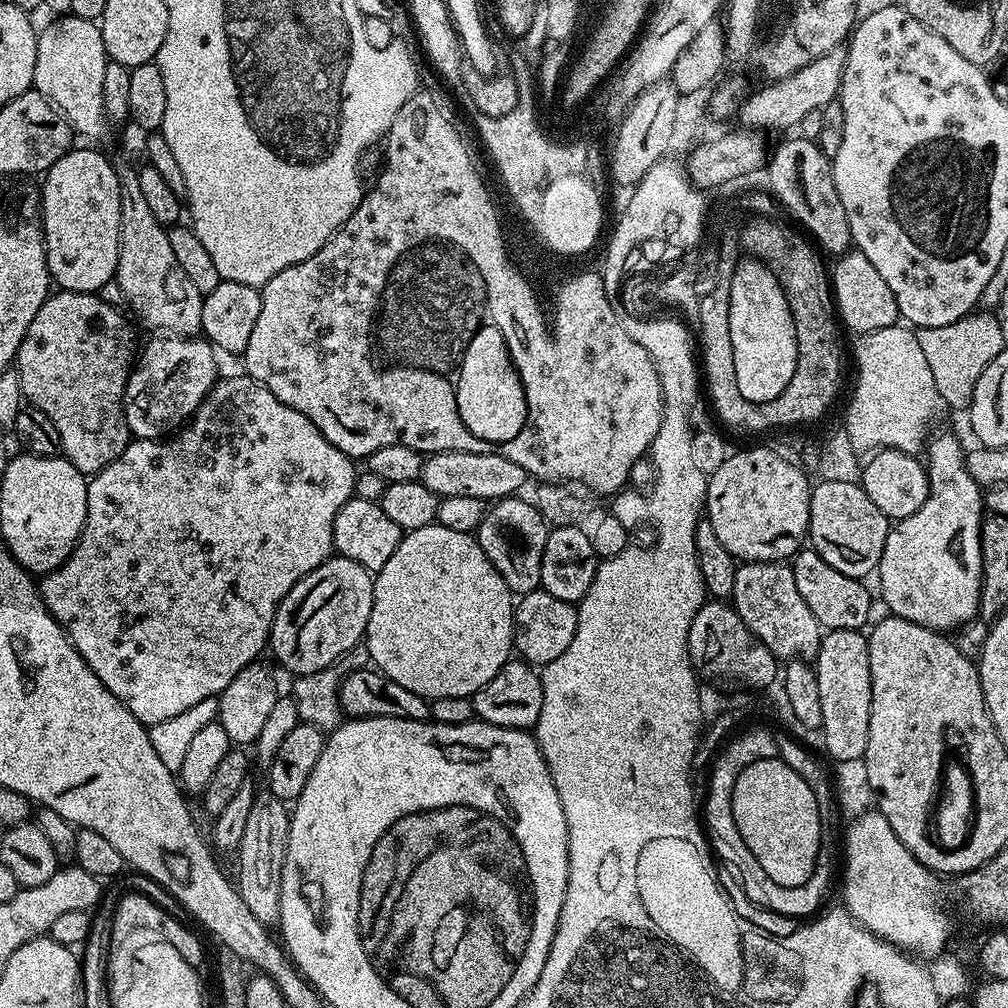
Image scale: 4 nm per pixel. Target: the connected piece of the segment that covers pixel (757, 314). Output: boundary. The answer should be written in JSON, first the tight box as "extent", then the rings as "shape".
{"extent":[730,258,796,403],"shape":[[[744,258],[730,278],[732,344],[736,344],[735,377],[738,378],[739,393],[754,403],[776,396],[776,392],[788,384],[792,364],[796,364],[792,320],[788,320],[788,308],[784,308],[784,296],[780,296],[774,276],[761,260]]]}

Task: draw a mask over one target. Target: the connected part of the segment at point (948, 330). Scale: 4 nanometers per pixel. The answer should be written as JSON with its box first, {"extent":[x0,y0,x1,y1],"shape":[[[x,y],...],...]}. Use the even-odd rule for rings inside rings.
{"extent":[915,310,1006,410],"shape":[[[976,310],[958,322],[950,322],[950,326],[915,329],[918,346],[922,346],[930,374],[934,374],[934,386],[938,386],[940,399],[947,407],[949,404],[952,408],[967,410],[970,406],[974,386],[978,378],[982,378],[982,370],[986,370],[986,366],[990,366],[1006,346],[1004,328],[999,322],[991,311]]]}

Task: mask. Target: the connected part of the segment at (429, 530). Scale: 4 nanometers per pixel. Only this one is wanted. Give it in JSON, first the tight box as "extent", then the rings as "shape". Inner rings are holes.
{"extent":[366,523,514,702],"shape":[[[434,523],[427,524],[404,535],[400,539],[398,550],[394,550],[394,554],[390,554],[386,566],[382,566],[382,570],[375,573],[372,586],[372,609],[370,610],[366,643],[371,663],[385,676],[389,676],[394,682],[398,682],[398,686],[406,686],[406,690],[414,690],[414,694],[424,697],[429,702],[438,698],[458,698],[459,696],[471,698],[479,688],[486,686],[486,682],[490,682],[490,678],[494,678],[494,674],[498,674],[498,670],[502,670],[502,666],[508,663],[513,655],[513,623],[514,593],[506,586],[502,574],[498,574],[498,570],[494,570],[490,558],[486,558],[479,539],[473,533],[446,530],[446,526]]]}

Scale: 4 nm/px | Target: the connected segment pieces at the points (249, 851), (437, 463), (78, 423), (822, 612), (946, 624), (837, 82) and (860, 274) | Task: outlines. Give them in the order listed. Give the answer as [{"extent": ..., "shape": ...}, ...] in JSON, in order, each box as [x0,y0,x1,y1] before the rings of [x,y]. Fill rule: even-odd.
[{"extent":[234,790,290,926],"shape":[[[267,790],[257,791],[238,849],[240,869],[237,870],[236,876],[234,875],[234,883],[240,891],[242,902],[250,906],[250,914],[254,914],[258,922],[267,926],[276,926],[280,922],[282,866],[286,862],[289,819],[290,808],[285,801],[279,800],[274,793]]]},{"extent":[420,452,526,502],"shape":[[[433,452],[425,459],[420,475],[420,483],[426,486],[435,496],[461,496],[467,494],[469,498],[478,498],[485,502],[503,500],[506,496],[515,496],[521,490],[526,474],[518,462],[510,462],[510,458],[502,458],[498,454],[482,454],[481,452]]]},{"extent":[14,291,136,474],"shape":[[[53,291],[34,314],[14,361],[21,397],[54,422],[64,459],[85,474],[101,472],[130,442],[126,393],[136,340],[127,318],[100,298],[91,292]]]},{"extent":[790,546,872,630],"shape":[[[811,546],[801,547],[800,551],[791,557],[790,563],[794,574],[794,586],[798,586],[798,594],[802,594],[806,606],[810,606],[810,614],[818,618],[821,629],[860,630],[865,627],[864,623],[869,623],[868,611],[872,608],[872,596],[868,593],[868,588],[864,585],[867,583],[863,579],[834,570],[834,566],[830,566],[830,562],[821,558]]]},{"extent":[878,432,984,634],"shape":[[[938,432],[926,445],[926,502],[910,518],[897,520],[889,527],[878,577],[880,596],[891,615],[948,634],[977,619],[980,610],[980,522],[984,502],[981,485],[974,482],[968,470],[966,448],[954,433]]]},{"extent":[738,46,848,132],"shape":[[[841,46],[822,54],[822,58],[814,58],[802,70],[790,74],[781,80],[765,83],[765,88],[752,92],[741,99],[738,104],[739,127],[744,130],[765,130],[784,132],[787,128],[795,129],[810,114],[810,110],[822,109],[831,100],[837,99],[842,86],[842,74],[848,57],[847,47]]]},{"extent":[830,250,901,334],"shape":[[[849,250],[835,261],[836,269],[830,272],[830,287],[834,297],[834,308],[842,321],[843,327],[852,334],[863,334],[874,330],[886,330],[901,319],[898,302],[894,302],[894,294],[890,286],[874,266],[866,258],[866,254]]]}]

